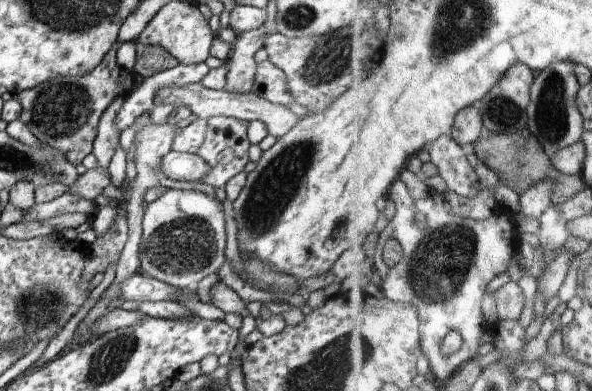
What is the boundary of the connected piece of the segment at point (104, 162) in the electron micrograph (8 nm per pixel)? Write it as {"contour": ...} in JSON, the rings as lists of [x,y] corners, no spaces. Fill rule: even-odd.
{"contour":[[[128,96],[117,97],[109,109],[101,115],[101,121],[98,125],[98,135],[95,139],[93,145],[93,155],[97,161],[97,169],[103,169],[103,171],[108,171],[111,159],[115,154],[115,149],[117,149],[117,143],[120,143],[120,133],[115,127],[115,119],[117,118],[117,111],[121,109],[123,101]]]}

